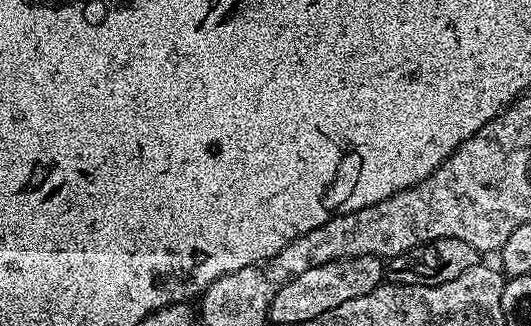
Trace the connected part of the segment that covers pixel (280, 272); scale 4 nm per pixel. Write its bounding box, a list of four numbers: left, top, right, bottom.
[270,167,440,282]

